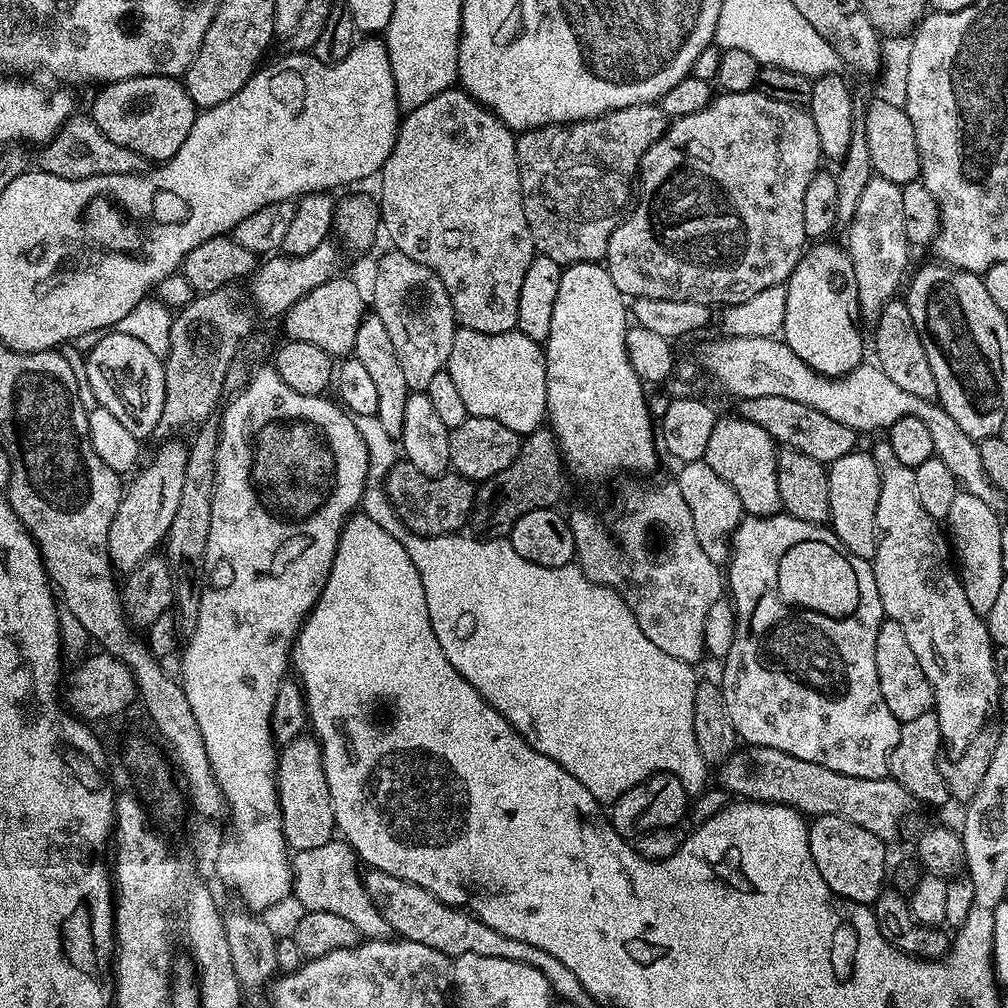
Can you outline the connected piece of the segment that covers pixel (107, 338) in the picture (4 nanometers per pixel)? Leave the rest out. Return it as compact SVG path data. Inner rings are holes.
M108 330L97 340L100 341L89 350L88 361L84 364L84 372L88 375L86 388L92 391L93 401L110 410L130 434L139 438L151 437L164 405L163 359L138 342L138 338L130 338L130 334Z

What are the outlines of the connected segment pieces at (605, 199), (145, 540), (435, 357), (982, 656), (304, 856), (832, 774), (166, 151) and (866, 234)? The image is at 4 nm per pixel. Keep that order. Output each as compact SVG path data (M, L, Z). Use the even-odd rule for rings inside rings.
M650 103L619 108L593 120L580 120L577 124L547 124L544 128L519 133L516 136L516 157L520 189L535 251L541 256L554 258L554 262L561 266L603 261L608 254L609 238L624 221L633 203L640 160L669 125L669 117L655 103Z
M176 438L165 439L161 443L164 445L153 454L152 461L131 477L132 485L129 488L127 485L126 491L120 497L108 535L110 562L117 573L133 572L142 561L159 549L156 548L159 544L161 547L168 539L170 522L174 522L178 502L182 499L182 481L186 475L188 457L188 444L179 444L178 441Z
M392 248L378 262L370 302L386 327L409 391L425 393L435 374L445 369L458 327L445 284L429 267Z
M880 438L870 448L880 475L880 493L878 494L878 512L876 514L876 553L871 558L874 582L878 582L878 594L882 598L884 615L898 622L910 641L910 647L918 657L918 666L930 678L934 690L932 703L938 718L940 738L945 749L952 754L966 750L966 746L979 732L985 731L988 715L996 704L996 695L1002 692L1002 685L995 672L994 645L985 617L974 614L966 598L966 590L960 584L960 577L950 555L950 540L945 529L918 502L915 492L914 474L916 469L898 462L894 450L887 439Z
M333 838L326 846L317 846L314 850L302 850L291 857L292 890L291 895L301 904L301 909L310 912L339 914L354 926L364 938L384 938L390 929L386 918L374 906L370 894L366 894L361 869L356 869L358 857L348 841ZM348 908L356 908L354 910Z
M740 746L737 747L731 756L724 759L719 765L720 780L719 787L722 787L736 798L746 800L761 800L763 804L785 804L791 808L797 808L799 812L804 813L805 817L815 818L817 816L837 816L838 818L846 818L850 822L854 822L854 826L862 826L862 830L870 830L870 834L874 834L880 840L891 842L900 832L900 823L908 816L908 811L914 806L914 799L911 793L906 791L896 780L883 776L882 778L854 778L850 774L838 774L838 770L826 770L826 766L818 766L818 762L802 762L802 758L794 758L794 754L786 754L782 750L774 750L770 746Z
M139 76L114 80L103 85L92 104L90 118L118 146L134 150L149 162L163 162L178 154L186 134L198 115L196 104L179 79L171 76ZM156 160L156 161L155 161Z
M873 175L862 190L862 198L858 198L858 210L854 210L854 218L847 228L846 247L854 266L854 278L858 282L860 318L865 325L872 326L880 319L886 302L899 293L896 292L899 288L901 291L909 271L910 245L906 238L906 222L902 218L901 185Z

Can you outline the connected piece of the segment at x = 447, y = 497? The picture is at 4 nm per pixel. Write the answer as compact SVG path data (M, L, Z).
M400 458L391 470L384 476L384 489L390 506L398 514L398 518L406 525L408 531L416 536L450 536L461 531L463 524L469 523L472 507L476 501L477 485L473 481L465 480L459 474L445 474L443 476L427 476L422 474L407 459Z

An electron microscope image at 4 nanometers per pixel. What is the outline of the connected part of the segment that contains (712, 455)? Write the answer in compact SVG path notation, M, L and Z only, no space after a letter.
M739 414L721 415L714 426L714 434L710 434L710 442L706 446L704 460L738 494L738 502L749 516L774 516L781 511L780 494L778 492L778 462L776 441L762 430L762 426L754 426L754 422L744 419Z

